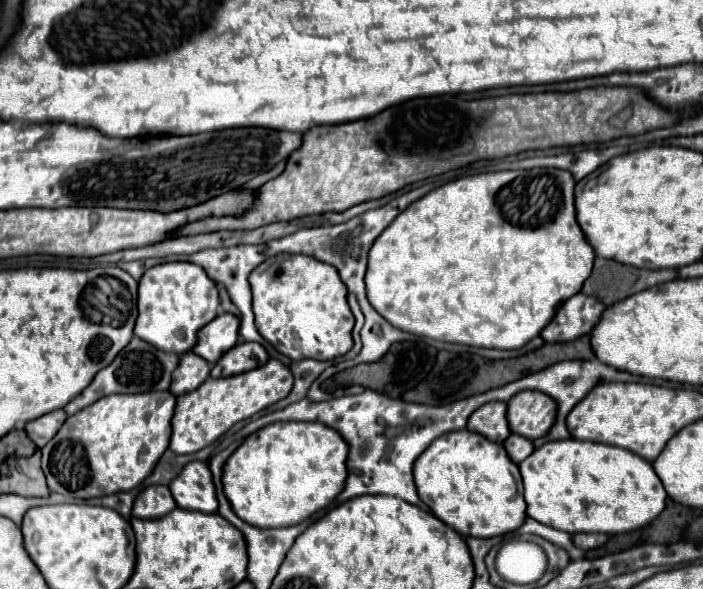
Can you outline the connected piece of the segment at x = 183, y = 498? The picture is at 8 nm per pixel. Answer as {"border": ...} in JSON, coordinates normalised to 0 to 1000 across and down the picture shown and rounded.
{"border":[[[293,784],[265,788],[262,798],[242,818],[242,835],[253,862],[284,869],[307,869],[310,862],[302,801]]]}

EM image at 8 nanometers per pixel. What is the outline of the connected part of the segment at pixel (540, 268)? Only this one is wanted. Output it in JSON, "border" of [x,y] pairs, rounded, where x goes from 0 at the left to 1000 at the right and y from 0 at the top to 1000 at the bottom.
{"border":[[[757,285],[748,295],[717,289],[717,292],[663,299],[609,326],[606,333],[583,346],[575,360],[569,360],[563,374],[532,407],[526,421],[523,458],[521,458],[521,496],[523,496],[523,509],[529,523],[538,526],[541,537],[549,540],[560,557],[592,567],[592,570],[674,587],[674,591],[706,591],[706,594],[743,591],[748,581],[762,574],[768,560],[788,540],[788,530],[797,523],[797,516],[802,516],[811,503],[828,492],[828,482],[839,469],[839,458],[845,448],[845,424],[834,411],[834,401],[819,377],[817,316],[819,316],[819,306],[805,289]]]}

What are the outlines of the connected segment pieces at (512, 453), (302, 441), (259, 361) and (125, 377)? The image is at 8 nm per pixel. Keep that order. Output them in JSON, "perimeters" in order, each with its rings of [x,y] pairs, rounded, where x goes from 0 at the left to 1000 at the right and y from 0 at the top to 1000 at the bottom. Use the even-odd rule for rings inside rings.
{"perimeters":[[[[725,737],[717,750],[717,761],[720,761],[720,767],[723,767],[723,774],[728,778],[731,788],[740,788],[745,778],[751,778],[760,767],[757,747],[737,740],[737,737]]],[[[390,716],[356,737],[321,781],[316,822],[319,839],[339,879],[367,896],[418,893],[467,859],[489,829],[495,757],[486,740],[455,716]]],[[[341,581],[327,598],[321,598],[302,625],[302,642],[336,638],[353,628],[361,628],[381,615],[381,601],[367,581]]],[[[188,574],[185,584],[179,591],[171,594],[171,601],[151,621],[145,625],[134,645],[119,659],[117,669],[111,669],[100,686],[91,689],[91,696],[97,699],[97,706],[114,699],[117,693],[134,686],[137,679],[142,679],[145,672],[156,672],[156,669],[199,669],[199,666],[219,666],[219,662],[239,662],[242,659],[242,638],[248,632],[248,625],[253,621],[253,604],[245,598],[230,598],[225,591],[219,591],[216,584],[199,577],[199,574]]]]}

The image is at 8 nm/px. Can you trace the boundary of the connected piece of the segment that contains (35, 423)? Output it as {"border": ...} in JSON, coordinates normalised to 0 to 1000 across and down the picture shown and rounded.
{"border":[[[77,696],[77,699],[68,699],[63,703],[60,710],[51,710],[51,713],[43,713],[37,720],[37,737],[40,744],[54,757],[60,761],[68,747],[74,747],[80,740],[80,733],[85,730],[85,723],[94,716],[94,699],[91,696]]]}

